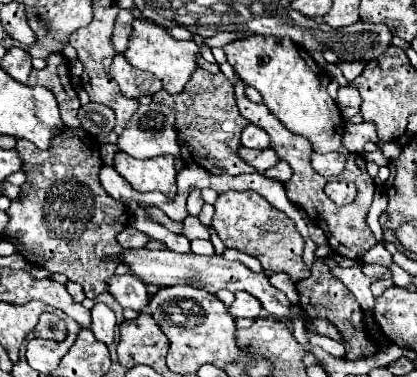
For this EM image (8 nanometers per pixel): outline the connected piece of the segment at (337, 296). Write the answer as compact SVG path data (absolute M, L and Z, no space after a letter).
M316 261L312 267L312 275L308 279L296 283L296 287L300 293L300 307L304 307L304 311L308 311L308 315L328 319L330 323L334 323L338 327L338 331L344 335L344 339L348 339L348 345L344 345L348 351L346 359L354 361L354 359L366 357L368 335L362 325L362 309L360 309L356 297L352 295L352 291L342 281L332 277L330 267L326 267L322 261Z

